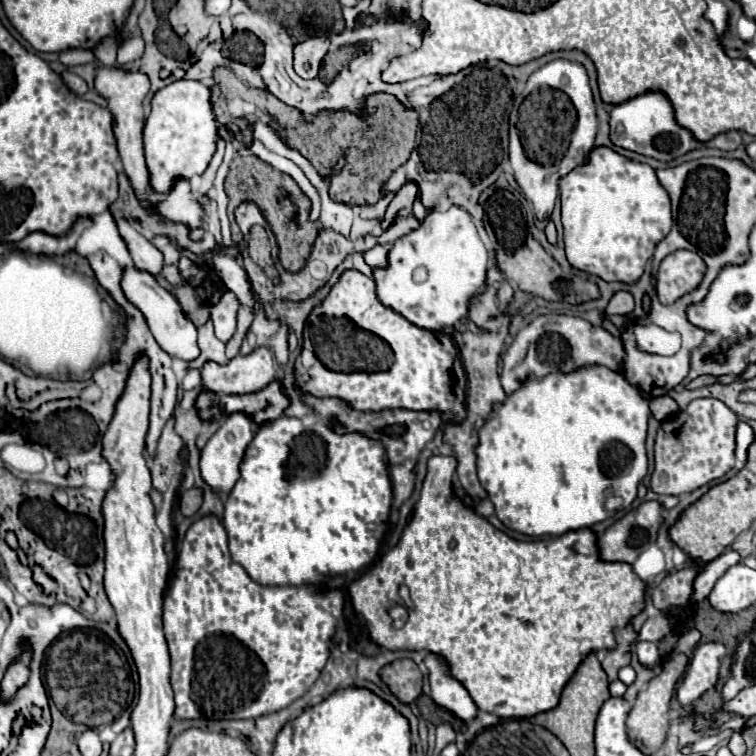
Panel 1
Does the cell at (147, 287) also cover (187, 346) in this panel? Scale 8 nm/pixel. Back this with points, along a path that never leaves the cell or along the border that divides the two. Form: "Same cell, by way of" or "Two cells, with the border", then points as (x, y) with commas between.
Same cell, by way of (165, 316)

